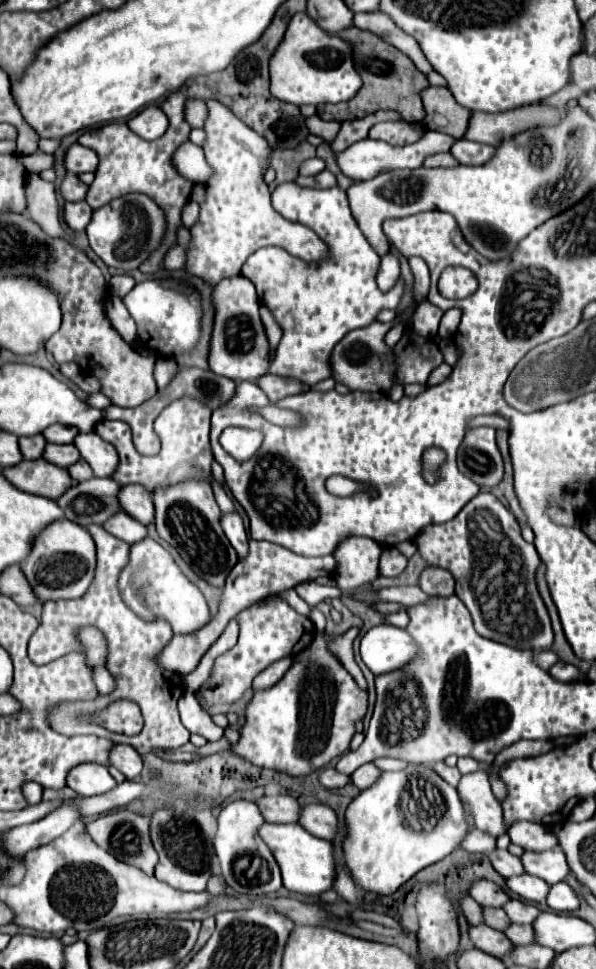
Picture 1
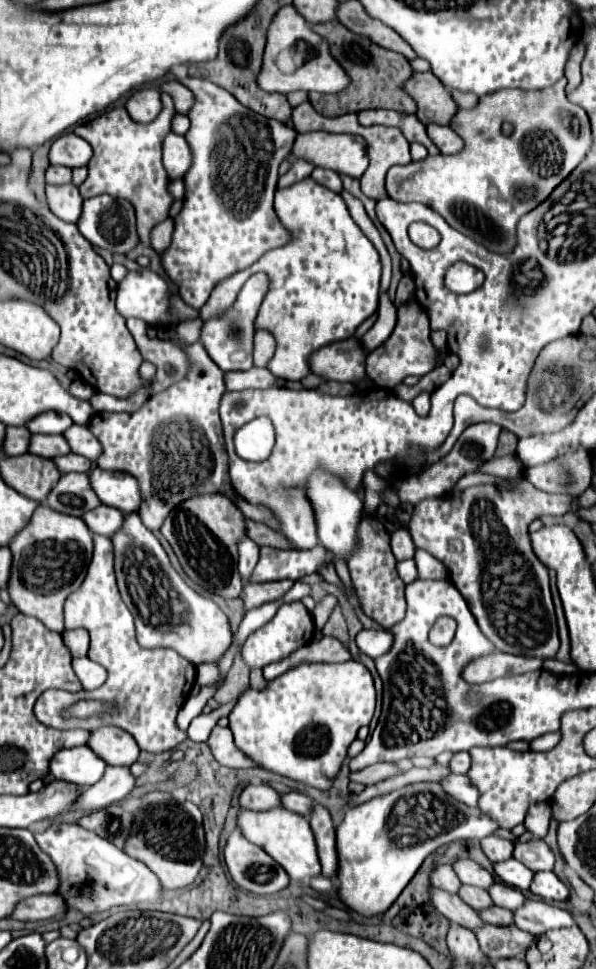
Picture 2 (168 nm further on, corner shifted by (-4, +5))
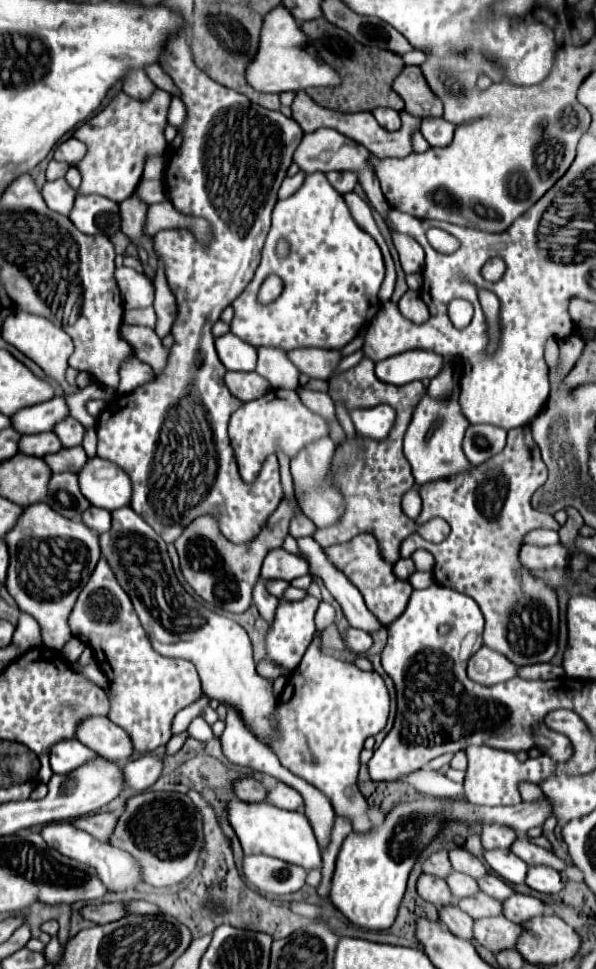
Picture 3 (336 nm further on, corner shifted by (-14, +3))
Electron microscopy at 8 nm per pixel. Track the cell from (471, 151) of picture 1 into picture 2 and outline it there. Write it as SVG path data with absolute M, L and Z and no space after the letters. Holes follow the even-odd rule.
M431 123L431 125L427 125L427 135L439 147L439 151L447 153L447 155L457 155L465 147L465 141L451 127L441 127L441 125Z

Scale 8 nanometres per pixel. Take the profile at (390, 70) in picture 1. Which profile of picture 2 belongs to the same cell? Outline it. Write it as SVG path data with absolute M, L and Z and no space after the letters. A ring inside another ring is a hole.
M337 19L321 23L321 25L313 25L313 31L329 39L333 57L345 67L345 71L349 71L349 77L353 79L353 85L337 95L309 93L309 101L317 109L317 113L325 117L339 117L345 113L359 113L363 109L377 109L377 107L405 111L405 113L417 111L417 103L405 91L405 81L413 77L413 69L401 53L379 47L365 35L355 35L345 25L341 25Z

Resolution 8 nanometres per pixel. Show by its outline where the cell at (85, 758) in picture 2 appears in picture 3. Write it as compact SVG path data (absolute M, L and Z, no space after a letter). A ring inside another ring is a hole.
M77 739L59 741L51 747L49 753L53 773L61 773L61 775L69 773L69 769L77 769L79 765L83 765L83 761L89 761L91 757L95 757L95 753L83 747Z

